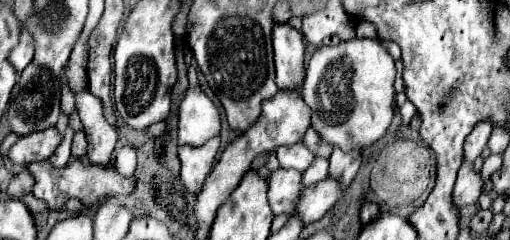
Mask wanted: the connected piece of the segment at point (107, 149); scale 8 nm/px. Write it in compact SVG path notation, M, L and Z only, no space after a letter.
M76 107L88 137L88 159L94 165L106 165L116 147L116 129L106 121L104 107Z

